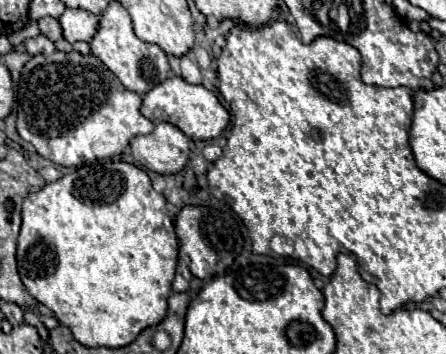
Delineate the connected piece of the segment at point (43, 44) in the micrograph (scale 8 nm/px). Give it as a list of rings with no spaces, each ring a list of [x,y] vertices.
[[[36,36],[36,38],[30,38],[30,40],[26,40],[24,42],[24,46],[26,46],[26,50],[28,50],[28,54],[52,54],[56,48],[54,48],[54,42],[52,40],[48,40],[46,36]]]

